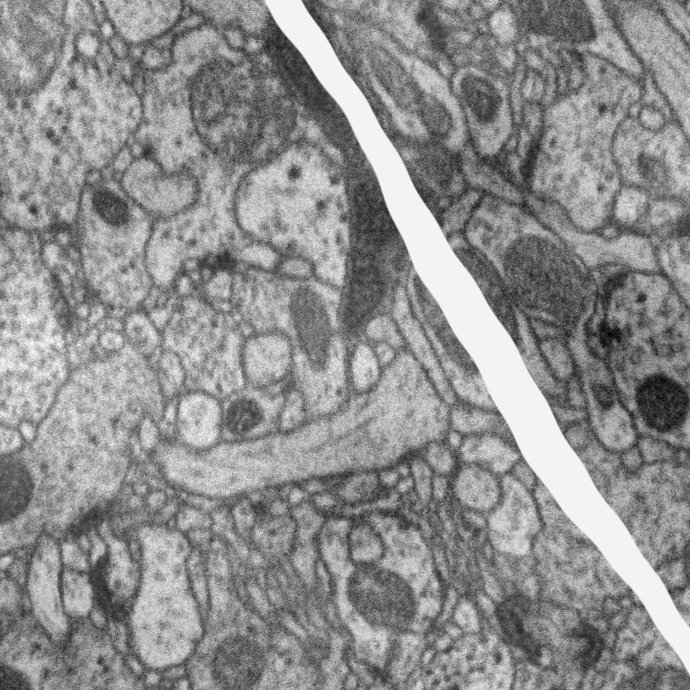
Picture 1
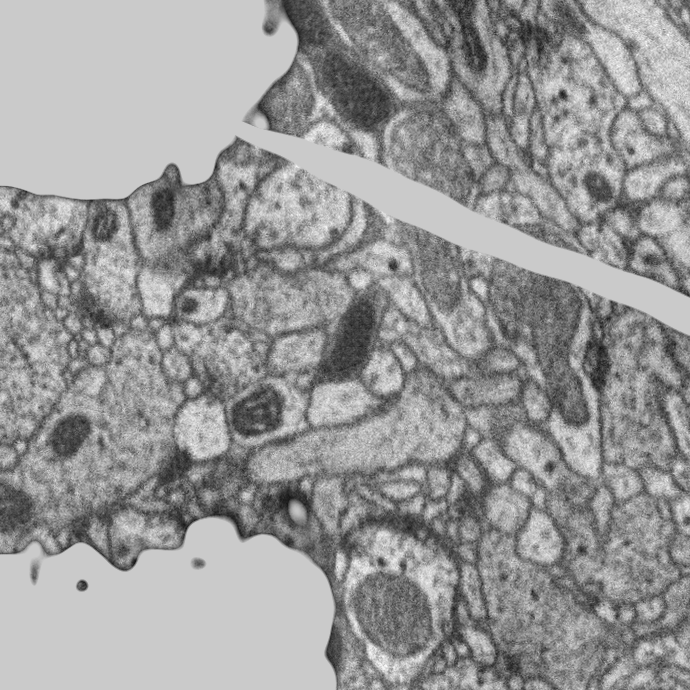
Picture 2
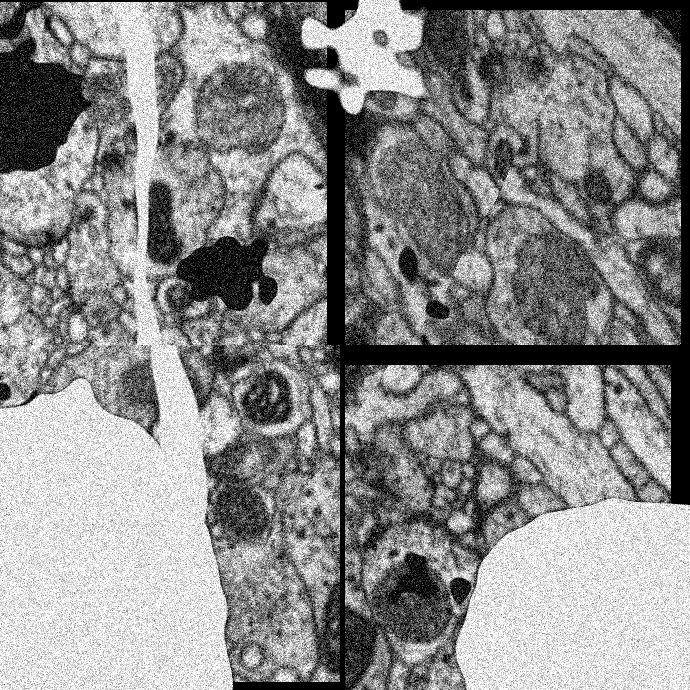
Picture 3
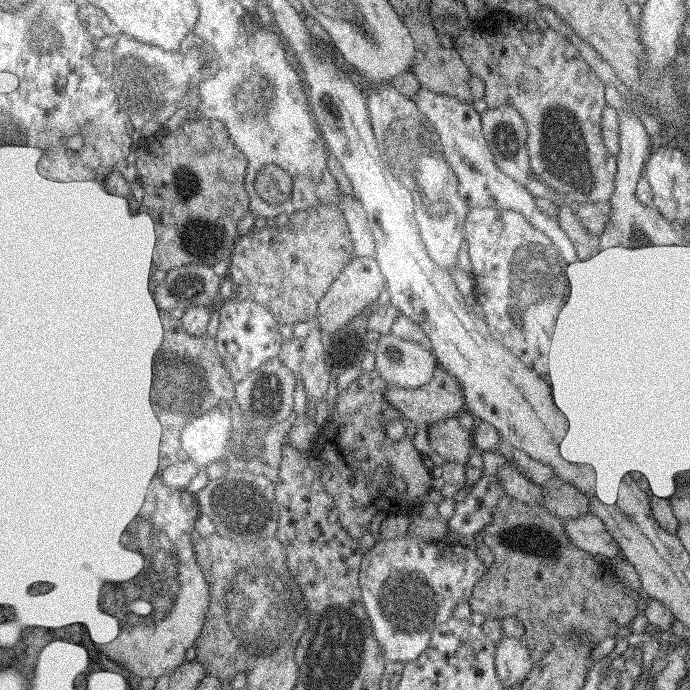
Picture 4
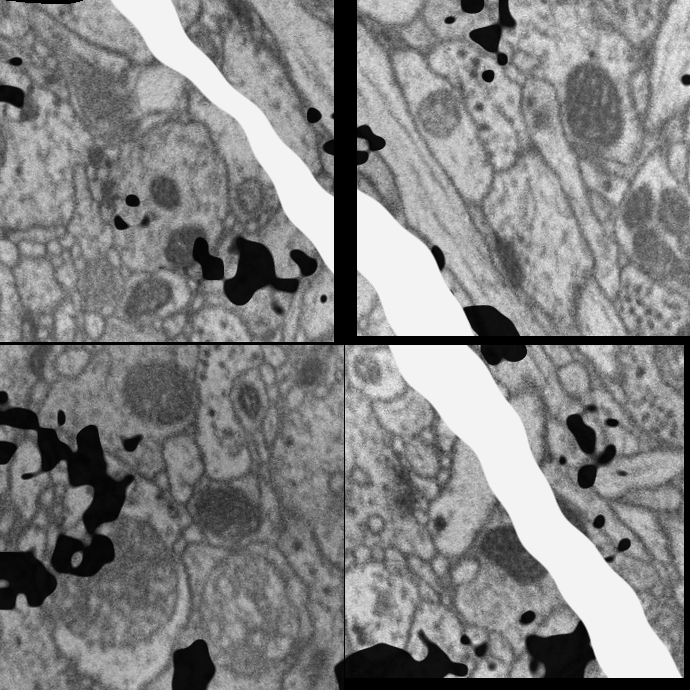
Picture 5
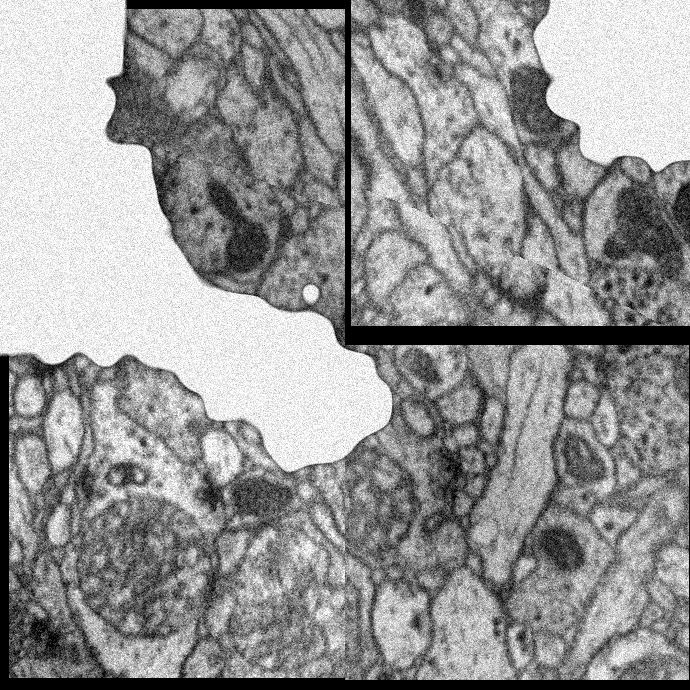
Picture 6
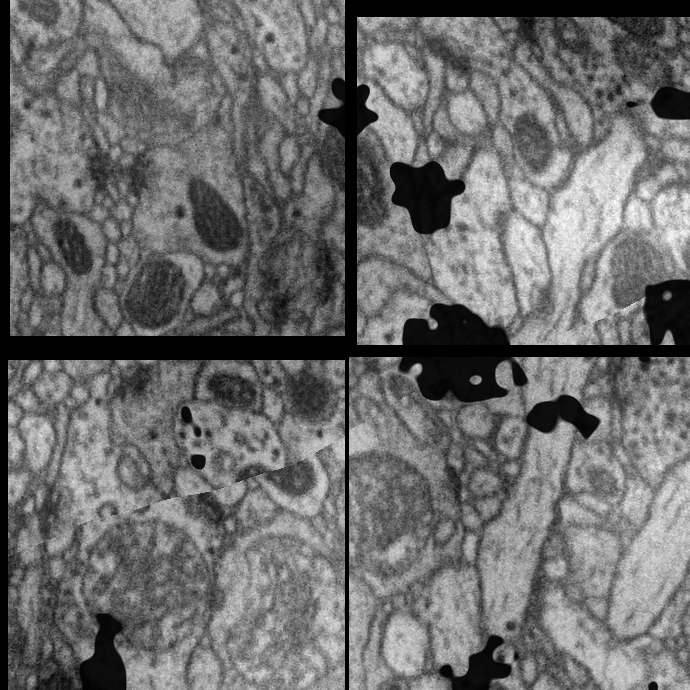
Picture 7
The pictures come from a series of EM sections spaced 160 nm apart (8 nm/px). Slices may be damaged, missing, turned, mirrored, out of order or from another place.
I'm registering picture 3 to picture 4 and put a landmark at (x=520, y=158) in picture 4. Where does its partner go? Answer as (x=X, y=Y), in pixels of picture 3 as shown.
(x=532, y=153)

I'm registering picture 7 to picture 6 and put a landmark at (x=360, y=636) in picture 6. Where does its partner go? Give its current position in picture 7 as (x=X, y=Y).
(x=368, y=646)

